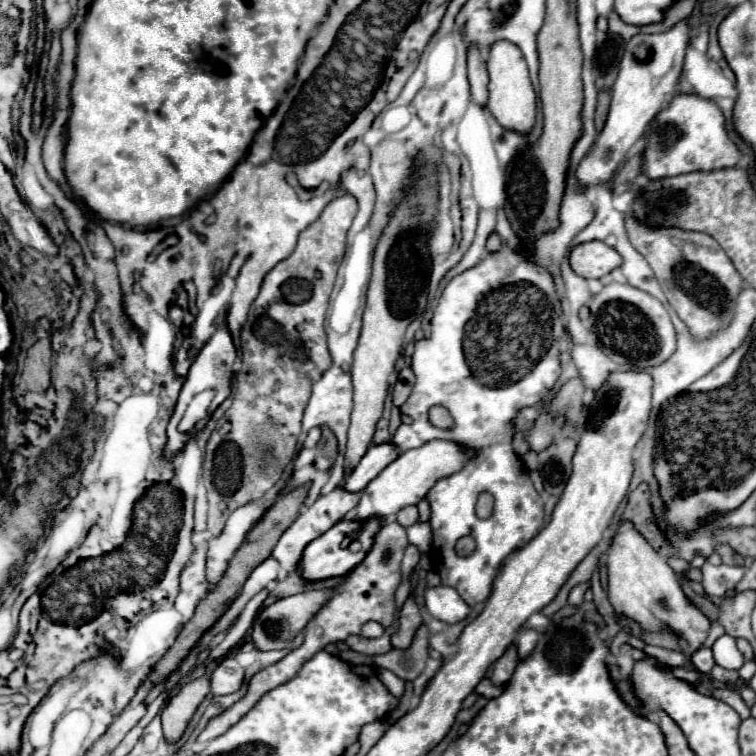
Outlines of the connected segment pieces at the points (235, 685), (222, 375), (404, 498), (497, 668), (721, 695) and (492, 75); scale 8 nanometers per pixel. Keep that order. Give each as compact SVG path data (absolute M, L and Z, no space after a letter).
M229 654L211 674L211 692L213 694L231 694L237 692L243 682L243 668Z
M219 322L217 332L215 332L213 338L209 340L209 344L203 346L203 350L199 352L199 356L197 356L195 362L191 364L189 374L187 374L187 380L185 380L183 390L181 390L181 394L179 394L179 400L177 400L177 404L175 404L175 412L173 412L173 416L171 416L169 424L167 424L167 446L165 446L165 456L167 456L167 458L173 458L179 450L183 450L185 444L189 442L189 438L191 438L191 434L179 434L179 432L177 432L177 424L179 424L179 420L183 418L185 408L187 408L187 404L193 400L193 396L199 394L199 392L205 392L205 390L215 390L215 398L213 398L211 404L209 404L209 414L211 414L211 412L231 394L231 380L233 380L233 370L231 370L231 366L233 366L235 356L237 356L237 352L235 352L231 334L229 334L229 330L227 330L227 324L225 324L225 322Z
M433 440L433 442L423 444L421 448L413 448L413 450L403 452L395 462L391 462L381 472L381 476L377 476L361 492L359 504L355 506L355 520L357 522L369 522L371 518L389 520L401 508L417 506L439 478L459 472L467 460L469 460L469 452L465 452L461 446L457 446L453 442L445 442L445 440Z
M509 648L493 666L493 676L491 676L491 682L495 686L503 686L511 680L515 668L519 664L519 656L517 656L517 650L515 648Z
M717 688L717 690L713 690L713 696L719 698L719 700L723 700L725 704L729 704L741 718L749 718L749 706L743 702L743 698L735 690Z
M495 42L489 48L487 72L489 72L489 100L485 104L487 110L497 118L501 126L517 132L529 132L535 122L535 92L521 50L513 46L513 42Z

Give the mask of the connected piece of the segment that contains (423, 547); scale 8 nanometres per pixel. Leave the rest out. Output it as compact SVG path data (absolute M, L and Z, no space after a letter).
M416 522L407 529L407 536L409 543L417 546L421 553L430 551L430 544L432 544L432 528L429 522Z

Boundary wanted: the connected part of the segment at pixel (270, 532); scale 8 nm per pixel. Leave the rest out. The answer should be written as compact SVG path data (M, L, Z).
M307 486L295 488L293 492L285 494L281 502L277 502L275 506L271 506L271 508L265 512L265 516L261 518L261 522L247 534L245 542L241 544L241 548L239 548L239 550L235 552L235 556L231 558L231 562L229 562L223 578L221 578L221 580L217 582L217 586L197 604L193 618L183 626L183 630L179 632L175 644L173 644L173 646L169 648L169 652L161 658L161 662L157 662L157 666L153 666L153 670L149 672L149 676L145 678L145 682L151 682L151 684L163 682L163 680L181 664L181 660L189 654L189 650L199 642L199 638L205 634L205 630L209 630L209 628L213 626L213 622L235 602L235 598L241 594L243 584L245 584L245 580L249 578L249 574L253 572L253 568L257 568L265 558L271 556L271 550L273 550L273 546L277 544L277 538L281 538L281 534L291 526L293 518L297 518L297 510L299 510L299 506L303 504L305 496L307 496Z

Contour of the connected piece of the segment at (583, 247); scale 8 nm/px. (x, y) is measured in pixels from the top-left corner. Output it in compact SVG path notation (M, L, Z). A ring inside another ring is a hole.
M593 240L577 244L569 254L571 268L581 278L601 278L621 264L621 256L607 244Z

